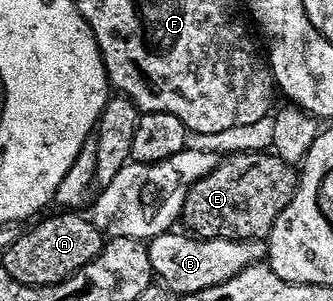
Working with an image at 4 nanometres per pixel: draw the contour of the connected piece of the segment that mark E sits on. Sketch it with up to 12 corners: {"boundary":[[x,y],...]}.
{"boundary":[[240,151],[188,189],[200,239],[265,240],[298,188],[278,155]]}

